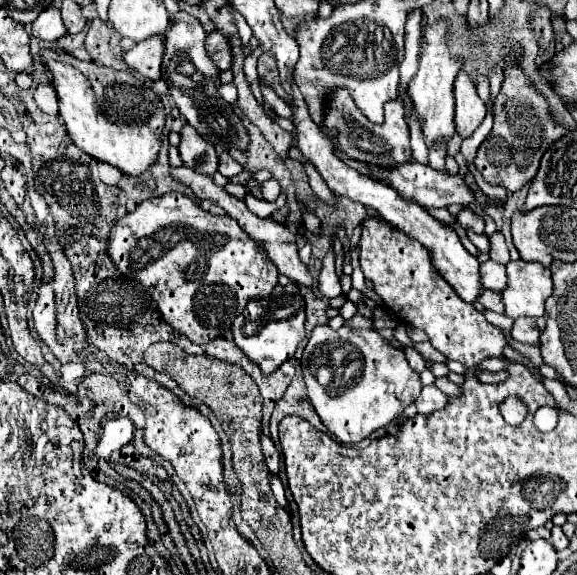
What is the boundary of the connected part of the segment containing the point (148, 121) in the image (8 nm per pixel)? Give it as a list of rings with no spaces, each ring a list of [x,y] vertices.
[[[47,61],[45,67],[53,73],[53,87],[59,97],[59,115],[67,127],[67,133],[71,141],[85,151],[87,155],[95,157],[97,161],[105,161],[117,169],[121,169],[125,175],[141,175],[155,159],[159,153],[161,145],[161,131],[165,125],[165,113],[163,113],[163,103],[161,99],[157,101],[157,95],[151,89],[151,81],[139,79],[131,75],[129,71],[115,71],[111,67],[101,67],[95,63],[77,63],[77,61]]]

